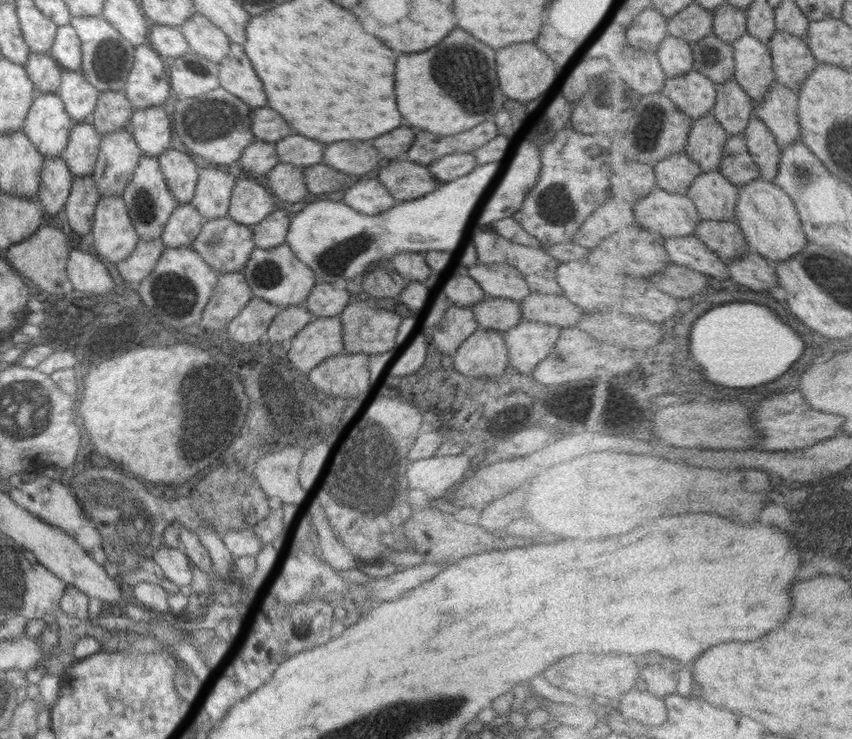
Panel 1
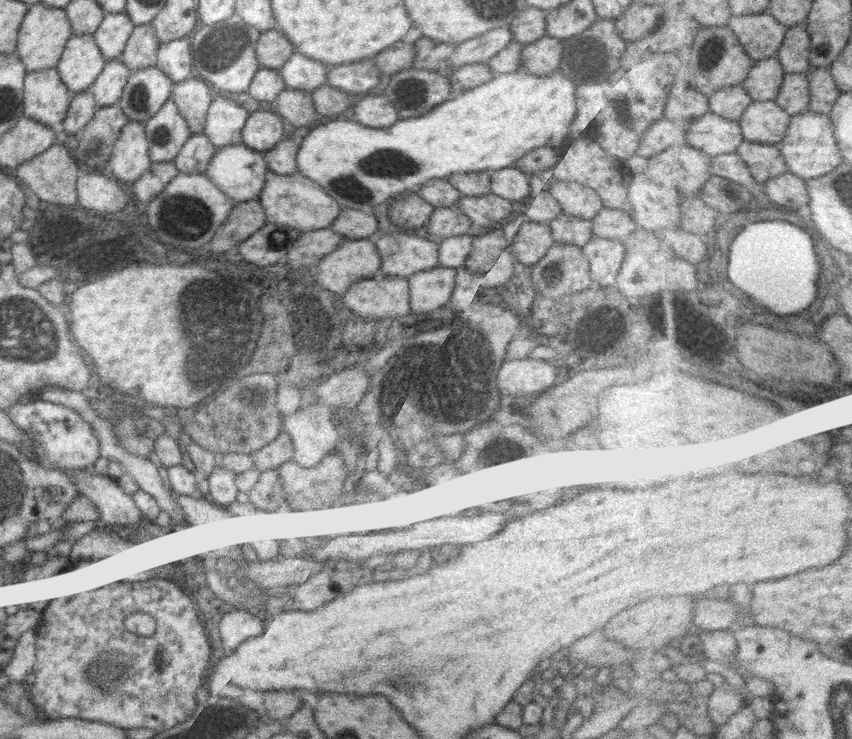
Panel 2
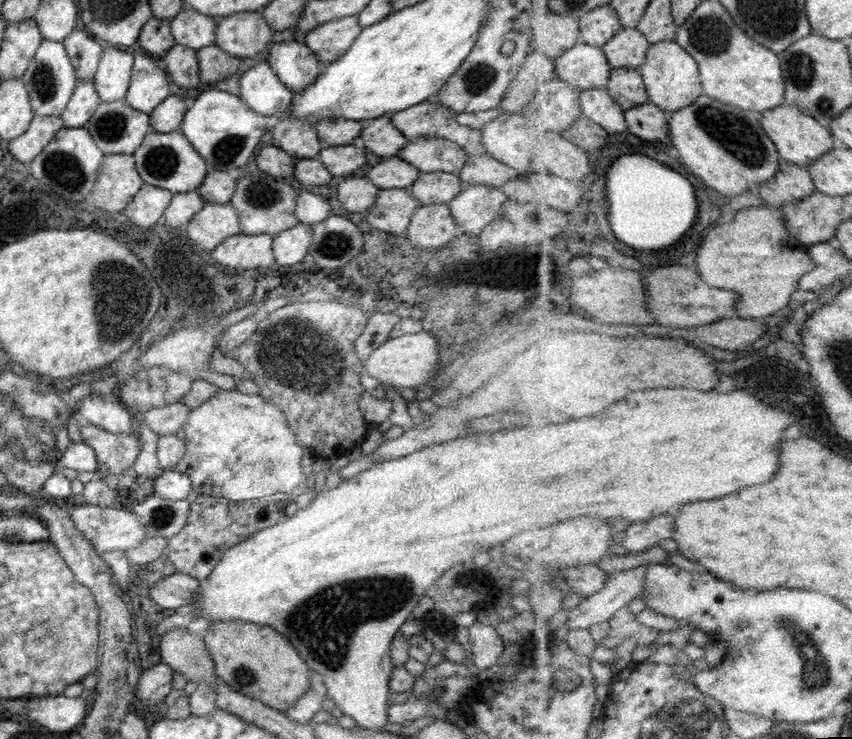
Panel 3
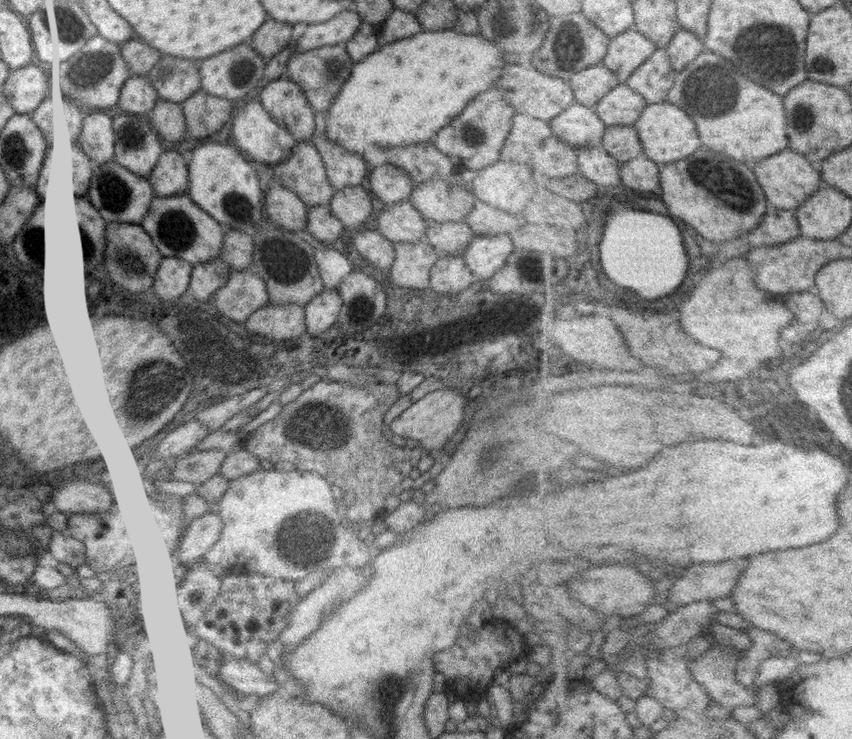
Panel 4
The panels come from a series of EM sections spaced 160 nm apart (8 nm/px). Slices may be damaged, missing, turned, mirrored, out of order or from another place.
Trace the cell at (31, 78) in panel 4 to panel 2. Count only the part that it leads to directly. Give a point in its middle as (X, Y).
(175, 58)

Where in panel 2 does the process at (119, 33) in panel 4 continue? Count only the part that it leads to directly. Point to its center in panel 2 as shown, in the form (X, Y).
(252, 5)

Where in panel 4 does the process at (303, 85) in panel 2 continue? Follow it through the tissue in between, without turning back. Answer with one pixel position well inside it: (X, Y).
(174, 80)

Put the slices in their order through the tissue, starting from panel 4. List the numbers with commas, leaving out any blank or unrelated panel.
4, 3, 1, 2

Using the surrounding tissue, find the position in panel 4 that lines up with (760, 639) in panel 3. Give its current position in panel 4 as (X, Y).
(800, 702)

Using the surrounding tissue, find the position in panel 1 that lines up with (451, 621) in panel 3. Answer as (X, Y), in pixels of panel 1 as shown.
(496, 736)

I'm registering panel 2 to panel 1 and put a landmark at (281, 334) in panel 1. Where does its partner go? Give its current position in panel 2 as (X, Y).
(304, 249)

